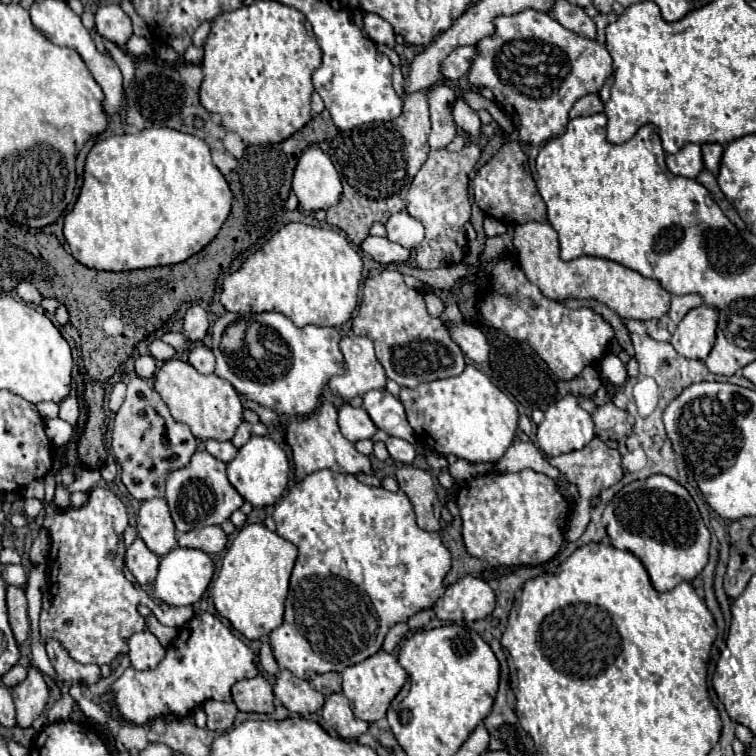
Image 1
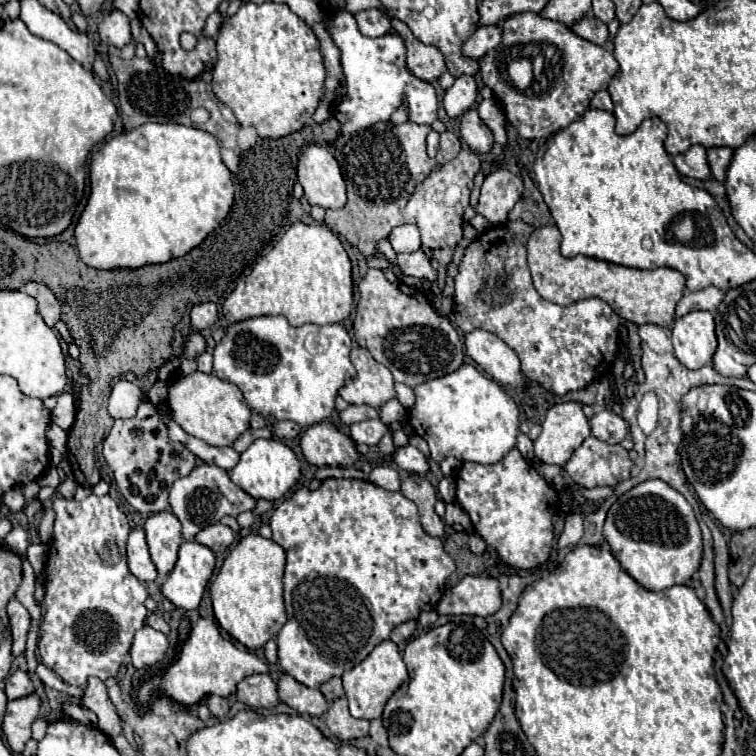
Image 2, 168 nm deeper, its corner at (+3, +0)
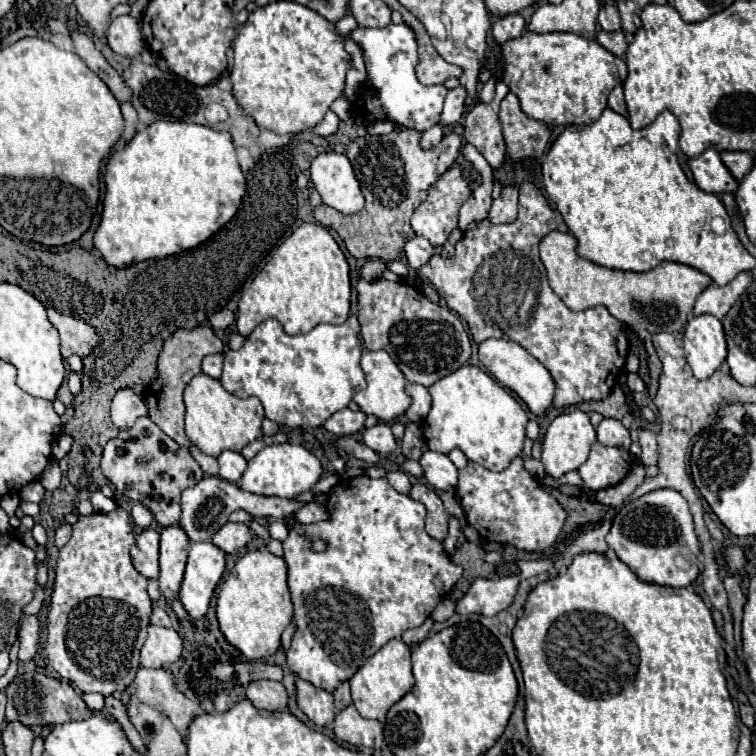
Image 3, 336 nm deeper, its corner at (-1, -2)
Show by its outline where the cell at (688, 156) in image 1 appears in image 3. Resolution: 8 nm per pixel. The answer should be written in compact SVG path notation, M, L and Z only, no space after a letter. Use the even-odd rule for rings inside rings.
M707 148L703 154L691 158L689 168L693 172L695 184L705 192L719 194L737 190L737 180L729 176L729 170L721 164L719 152L713 148Z

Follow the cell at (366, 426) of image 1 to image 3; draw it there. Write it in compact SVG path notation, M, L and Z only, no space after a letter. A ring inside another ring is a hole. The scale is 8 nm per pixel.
M377 422L375 426L365 428L361 434L361 440L365 446L369 446L371 450L375 450L379 454L387 454L387 452L395 450L395 438L393 438L387 422Z

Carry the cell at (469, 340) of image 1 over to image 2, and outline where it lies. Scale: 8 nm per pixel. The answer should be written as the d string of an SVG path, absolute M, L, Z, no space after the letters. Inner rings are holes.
M487 330L465 334L467 356L471 356L493 380L509 388L525 388L525 374L513 348Z

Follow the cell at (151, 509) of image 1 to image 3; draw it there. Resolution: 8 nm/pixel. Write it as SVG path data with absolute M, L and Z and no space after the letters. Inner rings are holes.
M179 524L163 528L159 536L161 536L159 588L161 588L161 594L169 600L171 596L177 596L181 588L185 562L187 562L187 550L189 550L187 548L189 538L185 536L185 530Z

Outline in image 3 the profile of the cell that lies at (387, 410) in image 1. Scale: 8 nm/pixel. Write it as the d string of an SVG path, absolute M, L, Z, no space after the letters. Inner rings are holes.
M339 410L335 412L325 424L323 428L335 436L351 436L351 434L359 434L365 428L365 418L367 414L361 410Z

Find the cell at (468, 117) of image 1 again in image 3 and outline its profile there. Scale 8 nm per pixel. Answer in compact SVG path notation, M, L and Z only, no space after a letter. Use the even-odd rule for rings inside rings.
M498 81L493 102L479 102L465 116L465 142L473 144L491 164L491 168L499 168L505 160L505 138L499 122L499 102L508 93L509 87Z

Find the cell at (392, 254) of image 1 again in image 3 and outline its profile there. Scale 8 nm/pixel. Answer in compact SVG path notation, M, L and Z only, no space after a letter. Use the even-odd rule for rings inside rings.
M525 182L521 184L519 216L515 222L495 226L489 220L483 220L477 224L477 228L467 230L465 236L457 242L453 258L441 258L439 254L433 254L431 260L417 270L417 276L429 280L437 288L447 306L467 322L469 332L477 344L487 338L505 338L517 342L531 356L535 356L549 370L555 382L553 406L565 408L585 400L603 400L611 392L615 378L627 360L629 340L625 324L615 320L605 306L593 306L589 310L575 312L569 310L565 302L549 288L545 268L539 260L539 240L551 230L565 232L567 226L561 214L539 192L539 188L531 182Z

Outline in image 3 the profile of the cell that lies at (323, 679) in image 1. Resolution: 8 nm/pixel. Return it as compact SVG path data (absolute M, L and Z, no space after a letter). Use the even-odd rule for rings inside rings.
M347 680L339 684L339 688L333 692L333 698L335 698L335 708L337 710L351 704L351 692L349 692L349 682Z

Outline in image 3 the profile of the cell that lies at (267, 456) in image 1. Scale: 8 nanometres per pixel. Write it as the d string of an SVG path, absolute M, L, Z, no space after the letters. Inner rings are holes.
M273 444L265 446L253 460L249 460L247 470L243 472L237 486L241 490L261 494L261 496L279 496L279 498L293 498L295 494L301 494L305 490L311 490L319 476L321 476L321 464L319 460L303 446L295 444Z

